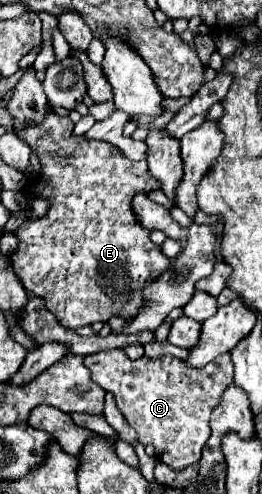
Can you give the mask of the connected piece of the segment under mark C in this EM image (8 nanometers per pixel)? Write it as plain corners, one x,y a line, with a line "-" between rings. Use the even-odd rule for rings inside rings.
121,349
85,355
83,361
91,371
91,381
113,393
119,411
137,431
137,441
153,445
159,461
175,471
199,461
201,449
211,437
211,411
219,405
225,387
233,383
233,361
229,353
219,355
201,369
189,369
181,359
171,355
131,361

